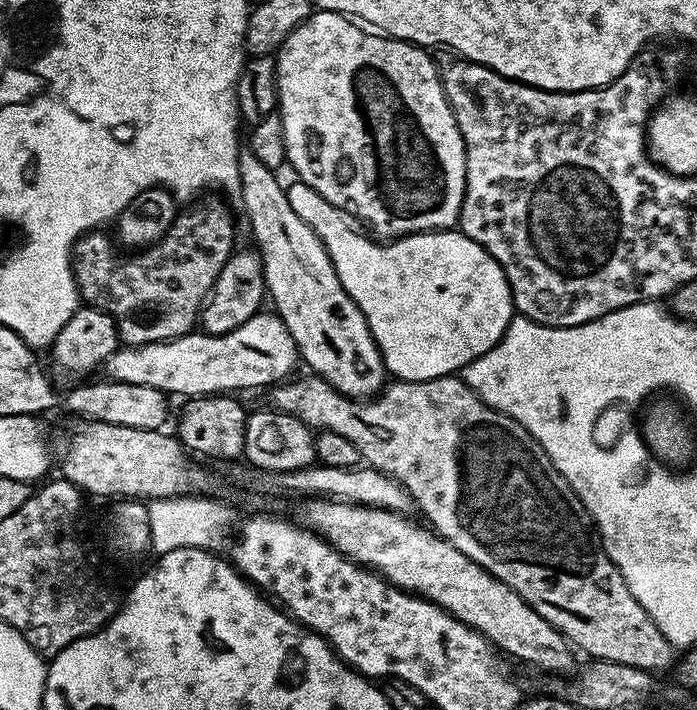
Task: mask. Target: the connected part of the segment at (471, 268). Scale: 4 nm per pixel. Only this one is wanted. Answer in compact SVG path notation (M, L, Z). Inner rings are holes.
M293 182L292 185L290 183L287 185L286 191L290 198L290 206L294 206L294 214L298 214L298 218L302 218L302 222L306 222L306 226L310 226L310 230L314 230L314 234L318 234L318 238L326 246L326 250L334 262L334 270L338 270L338 278L342 282L342 286L350 294L353 302L360 307L362 314L366 318L366 322L370 326L372 336L380 348L380 357L384 360L385 369L395 379L429 380L430 378L459 373L469 362L477 360L482 354L489 352L503 338L504 331L508 328L508 324L512 321L514 315L512 291L510 290L508 279L502 270L502 266L498 266L498 262L494 262L494 258L488 254L485 248L478 246L478 242L466 238L464 233L459 230L416 232L412 236L401 236L393 239L391 242L377 242L375 239L372 239L373 241L367 240L362 233L355 232L347 224L349 221L346 219L345 213L334 207L330 202L326 202L326 198L322 198L322 194L318 194L310 186Z

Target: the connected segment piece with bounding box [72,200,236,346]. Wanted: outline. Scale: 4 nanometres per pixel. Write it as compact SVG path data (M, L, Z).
M216 200L195 204L188 206L193 208L188 208L185 212L183 209L168 228L168 232L151 247L137 251L137 256L119 260L113 237L103 236L103 231L100 230L88 232L72 247L72 276L76 280L81 301L87 307L110 314L125 345L139 346L156 344L160 340L177 340L179 336L186 336L193 331L198 313L208 293L212 291L216 276L234 251L232 239L236 232L232 229L231 214Z

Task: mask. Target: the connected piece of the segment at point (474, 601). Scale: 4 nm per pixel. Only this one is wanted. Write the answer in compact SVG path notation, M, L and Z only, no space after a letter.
M308 498L301 504L304 505L300 508L299 519L303 527L311 528L316 535L321 536L327 544L333 544L349 560L371 568L389 584L402 588L405 592L422 596L431 604L446 609L455 620L461 620L475 632L481 632L505 657L513 661L525 660L526 663L533 664L544 672L571 670L573 649L564 639L564 635L554 630L554 626L550 626L550 622L546 622L546 618L535 612L518 593L510 590L510 586L506 586L482 566L466 558L466 554L462 554L462 550L455 548L449 540L440 539L435 531L427 527L419 528L414 521L407 520L409 518L407 515L390 512L387 508L367 508L364 504L343 504L340 500L327 498Z

